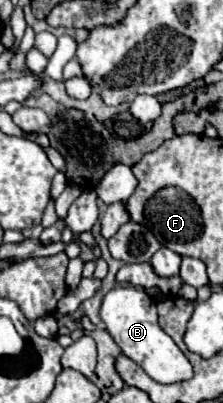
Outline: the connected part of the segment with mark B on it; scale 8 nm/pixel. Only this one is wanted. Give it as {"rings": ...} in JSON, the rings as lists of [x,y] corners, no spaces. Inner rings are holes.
{"rings":[[[114,287],[106,293],[100,317],[106,323],[108,333],[122,349],[126,357],[130,357],[136,365],[140,365],[154,381],[158,383],[180,383],[192,377],[192,365],[184,357],[184,353],[176,347],[170,335],[166,335],[158,325],[156,301],[140,287]]]}

